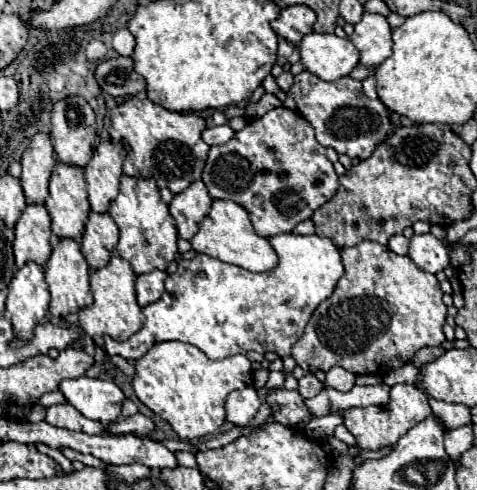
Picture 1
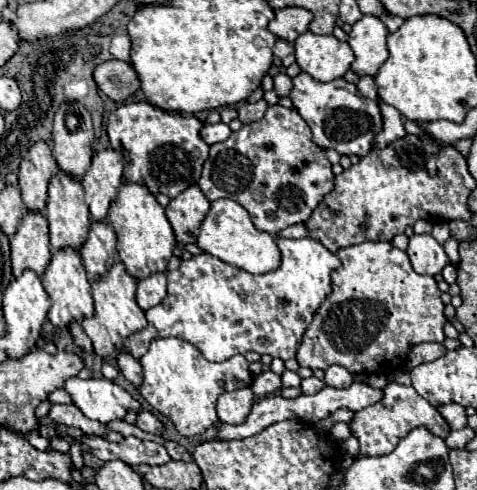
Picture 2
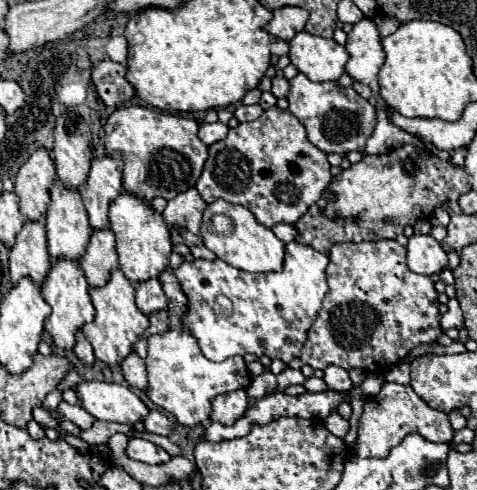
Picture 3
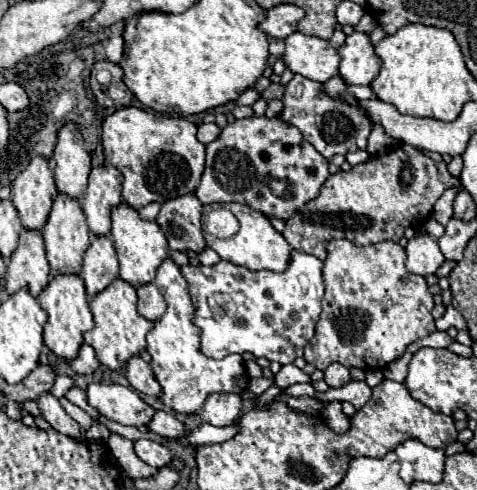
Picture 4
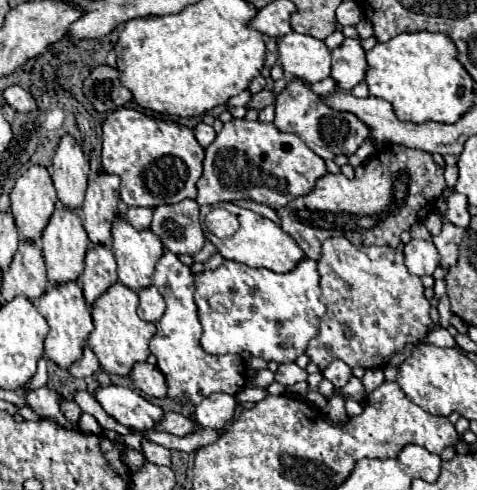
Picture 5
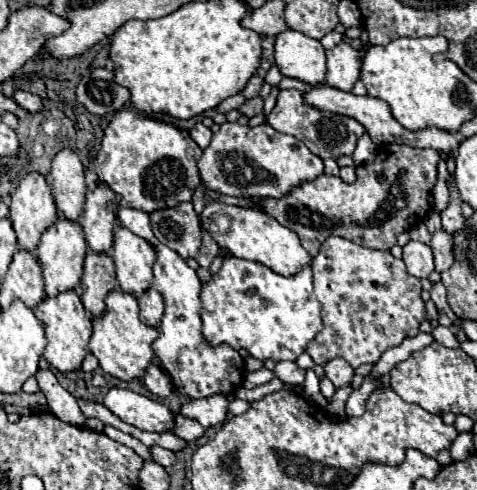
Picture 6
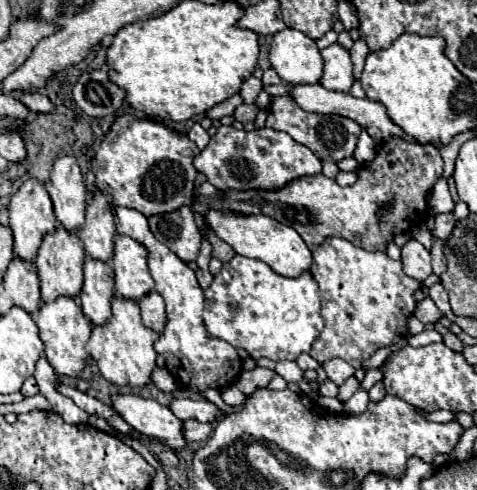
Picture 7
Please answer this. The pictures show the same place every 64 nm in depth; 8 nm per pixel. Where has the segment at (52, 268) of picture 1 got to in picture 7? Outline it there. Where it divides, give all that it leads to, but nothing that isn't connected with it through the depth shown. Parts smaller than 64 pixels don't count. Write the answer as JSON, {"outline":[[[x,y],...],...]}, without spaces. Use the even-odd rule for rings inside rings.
{"outline":[[[62,296],[62,298],[56,298],[54,302],[46,302],[32,318],[36,320],[40,328],[40,338],[44,340],[44,346],[46,346],[44,348],[46,360],[50,362],[54,372],[64,374],[64,376],[80,376],[82,368],[86,366],[86,358],[88,358],[86,342],[90,338],[92,324],[82,314],[82,308],[76,302],[76,298]]]}

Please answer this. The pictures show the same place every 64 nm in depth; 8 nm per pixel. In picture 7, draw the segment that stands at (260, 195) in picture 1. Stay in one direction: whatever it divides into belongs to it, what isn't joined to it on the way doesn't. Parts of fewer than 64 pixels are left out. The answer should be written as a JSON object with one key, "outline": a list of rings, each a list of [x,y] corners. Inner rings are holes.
{"outline":[[[220,126],[210,144],[200,152],[200,156],[196,156],[194,166],[214,188],[222,192],[280,190],[296,178],[322,172],[322,162],[318,160],[318,156],[310,148],[304,148],[304,144],[296,144],[296,140],[292,140],[292,136],[288,136],[286,132],[278,132],[272,128],[246,132],[236,130],[234,126]]]}

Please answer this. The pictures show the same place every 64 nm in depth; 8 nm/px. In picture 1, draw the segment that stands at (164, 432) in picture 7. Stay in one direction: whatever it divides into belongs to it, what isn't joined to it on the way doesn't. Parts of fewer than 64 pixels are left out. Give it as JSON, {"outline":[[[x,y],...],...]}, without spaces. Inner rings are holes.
{"outline":[[[88,376],[62,380],[60,392],[78,412],[102,424],[114,422],[120,416],[120,404],[124,402],[124,394],[114,382]]]}

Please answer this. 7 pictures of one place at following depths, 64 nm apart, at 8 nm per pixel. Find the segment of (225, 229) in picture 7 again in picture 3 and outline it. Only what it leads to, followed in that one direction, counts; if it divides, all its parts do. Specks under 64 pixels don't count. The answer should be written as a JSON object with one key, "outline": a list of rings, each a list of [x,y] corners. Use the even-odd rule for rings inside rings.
{"outline":[[[216,200],[216,202],[208,204],[208,208],[204,212],[204,220],[202,220],[202,240],[204,240],[204,246],[208,250],[212,250],[220,260],[224,260],[226,264],[230,264],[234,268],[246,270],[246,272],[278,272],[284,262],[284,242],[280,242],[270,228],[256,224],[256,220],[254,220],[252,212],[248,212],[248,208],[226,202],[226,200]],[[216,214],[228,216],[234,224],[234,230],[228,234],[212,232],[210,224],[212,224],[212,216],[216,216]]]}

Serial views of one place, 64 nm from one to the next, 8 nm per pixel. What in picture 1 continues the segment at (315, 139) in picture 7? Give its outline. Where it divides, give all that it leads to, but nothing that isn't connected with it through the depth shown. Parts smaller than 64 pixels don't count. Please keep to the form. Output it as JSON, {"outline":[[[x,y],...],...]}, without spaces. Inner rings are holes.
{"outline":[[[304,70],[302,74],[294,76],[290,96],[296,100],[298,112],[314,126],[316,140],[324,148],[334,148],[338,154],[348,154],[350,158],[368,158],[394,128],[390,110],[382,104],[382,100],[370,100],[362,92],[362,82],[350,76],[326,82],[316,74]]]}

